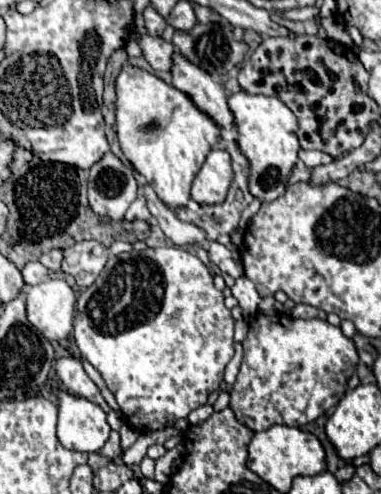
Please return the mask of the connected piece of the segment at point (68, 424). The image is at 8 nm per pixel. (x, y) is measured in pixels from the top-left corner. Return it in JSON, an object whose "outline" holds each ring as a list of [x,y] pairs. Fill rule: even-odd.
{"outline":[[[60,390],[60,418],[58,418],[58,440],[64,448],[68,450],[78,450],[78,452],[100,452],[100,448],[104,446],[104,442],[108,442],[110,438],[110,424],[106,422],[106,412],[98,406],[98,404],[92,404],[84,398],[78,398],[78,396],[72,396],[64,390]]]}

